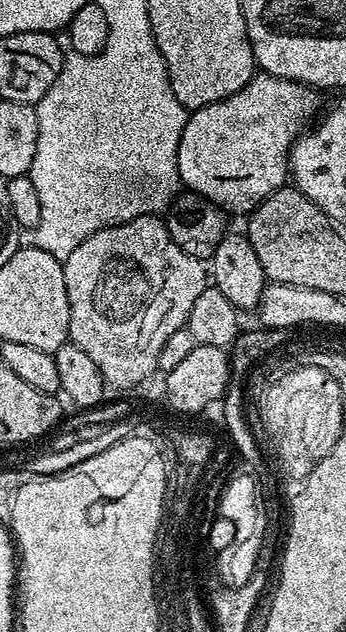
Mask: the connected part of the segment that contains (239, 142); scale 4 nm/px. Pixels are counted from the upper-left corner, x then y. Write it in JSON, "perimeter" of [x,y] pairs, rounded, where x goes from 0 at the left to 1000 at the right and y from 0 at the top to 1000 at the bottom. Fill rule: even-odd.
{"perimeter":[[[749,114],[682,150],[601,163],[558,174],[538,187],[514,234],[514,283],[546,304],[572,305],[656,340],[720,340],[746,323],[801,299],[818,297],[838,280],[838,237],[887,203],[884,190],[919,172],[922,149],[905,139],[844,125],[809,125]]]}

